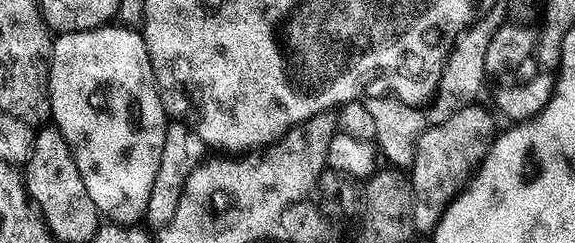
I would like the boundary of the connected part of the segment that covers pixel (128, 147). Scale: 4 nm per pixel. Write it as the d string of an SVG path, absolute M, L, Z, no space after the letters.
M116 25L99 26L93 30L75 30L69 34L60 32L55 35L52 43L52 63L48 69L48 95L52 105L51 121L70 144L72 154L76 157L78 172L86 184L86 192L90 192L90 200L94 200L94 204L105 219L116 224L136 224L148 213L150 192L154 189L154 176L158 176L158 164L162 164L162 148L166 144L170 115L164 109L164 101L160 98L160 88L156 84L156 74L152 71L152 61L144 43L143 33L139 29L127 30L124 26Z

